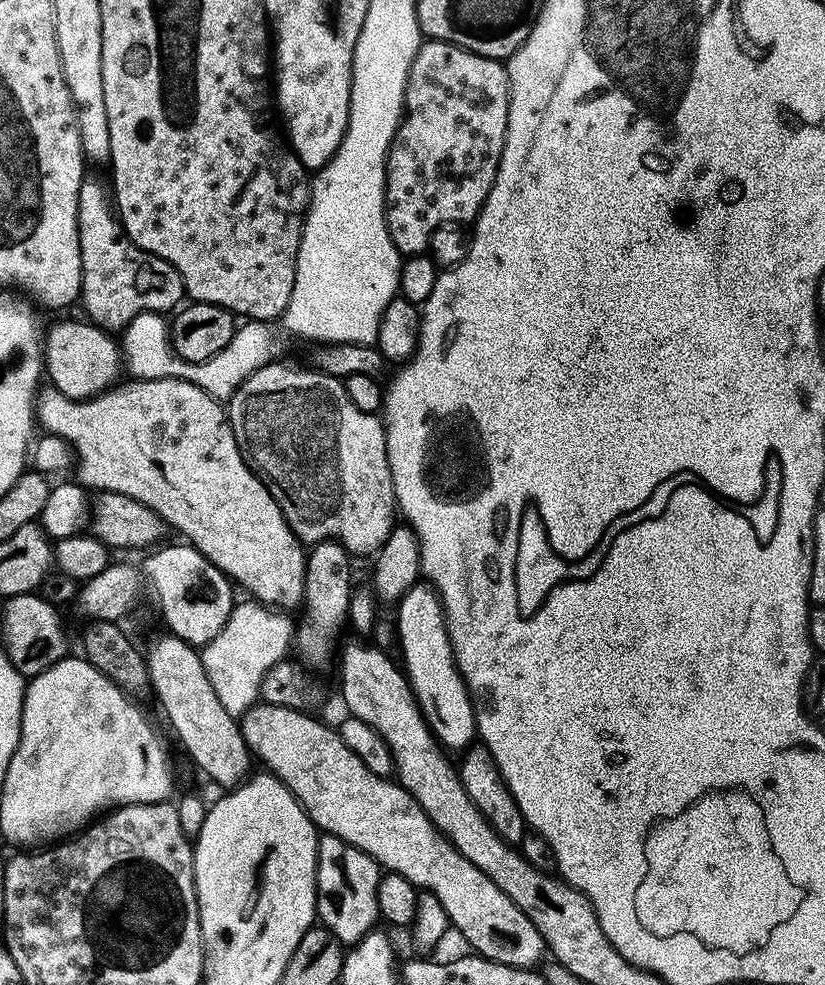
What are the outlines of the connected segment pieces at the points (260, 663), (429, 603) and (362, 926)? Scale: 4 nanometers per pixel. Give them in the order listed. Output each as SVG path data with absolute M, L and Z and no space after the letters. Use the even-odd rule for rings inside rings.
M256 600L245 601L233 605L226 626L201 651L203 668L214 692L227 712L237 718L243 717L257 703L266 672L287 657L296 629L289 613L271 609Z
M417 584L400 598L397 607L396 627L398 644L400 648L402 646L404 656L402 664L421 712L445 749L465 749L478 734L475 705L453 657L440 597L429 585Z
M327 834L319 837L316 858L316 915L319 923L329 928L339 938L341 944L345 946L357 944L363 936L367 936L377 927L376 920L378 921L380 916L380 907L376 895L382 869L376 860L367 856L361 848L355 848L350 842Z

